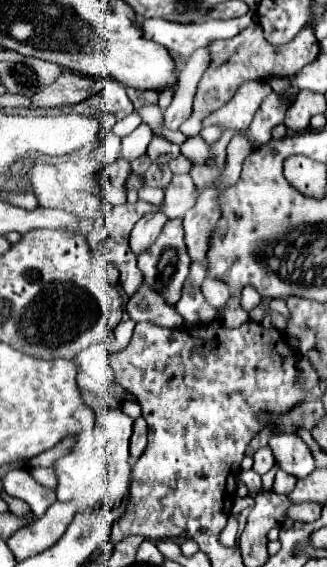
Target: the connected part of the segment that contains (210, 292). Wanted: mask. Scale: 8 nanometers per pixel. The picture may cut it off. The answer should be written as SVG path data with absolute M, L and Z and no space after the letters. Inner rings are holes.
M206 278L206 280L202 282L202 292L204 292L206 300L208 300L216 310L220 310L220 308L226 304L226 300L230 298L230 288L228 288L228 284L226 284L226 282L220 282L218 278Z

